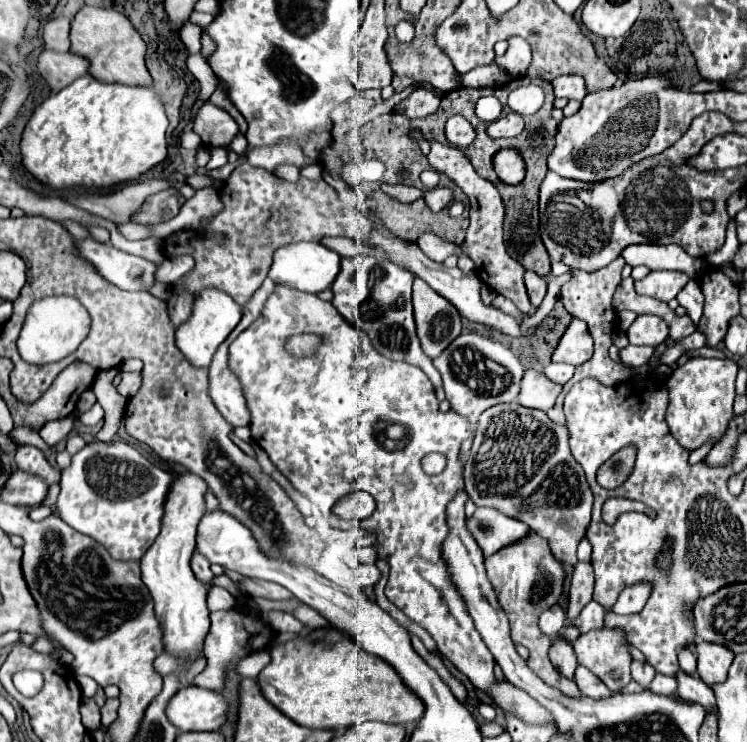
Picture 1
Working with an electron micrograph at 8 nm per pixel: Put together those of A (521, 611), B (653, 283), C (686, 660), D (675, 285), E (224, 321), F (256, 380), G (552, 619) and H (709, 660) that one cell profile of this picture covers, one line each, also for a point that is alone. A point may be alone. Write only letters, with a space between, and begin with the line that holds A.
A
B D
C
E
F
G
H

